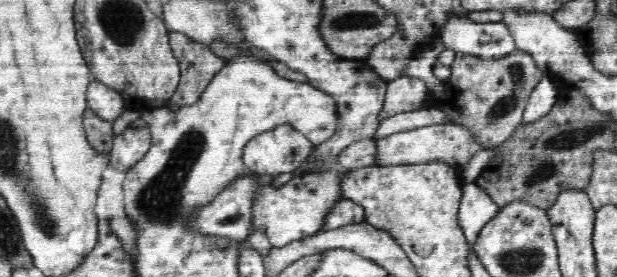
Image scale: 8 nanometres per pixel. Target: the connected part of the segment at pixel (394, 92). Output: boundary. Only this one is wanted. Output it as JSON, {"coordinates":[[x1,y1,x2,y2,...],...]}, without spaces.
{"coordinates":[[403,76,387,83,385,106,380,120,399,112,421,109,427,98,428,88,421,78]]}

